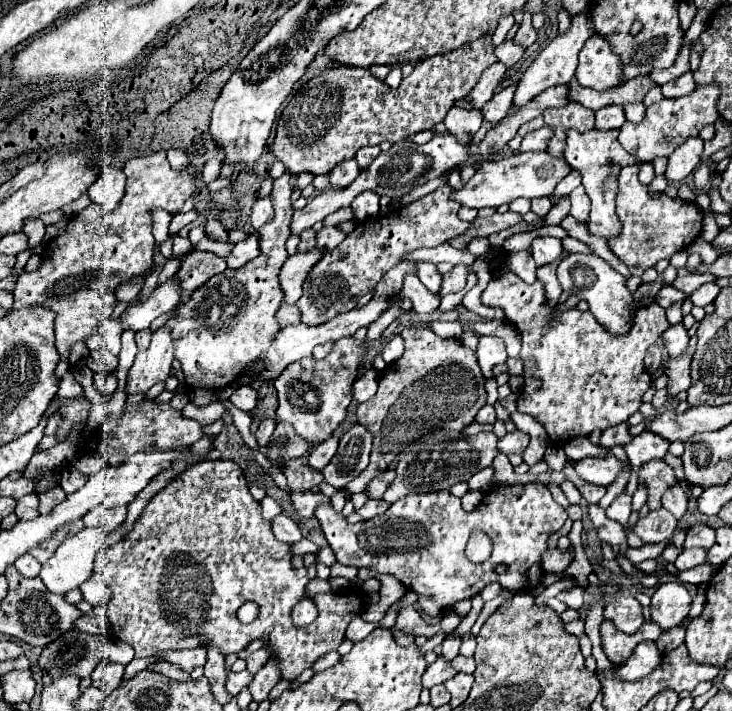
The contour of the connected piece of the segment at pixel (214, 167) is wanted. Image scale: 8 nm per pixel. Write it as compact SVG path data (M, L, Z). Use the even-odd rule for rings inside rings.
M212 158L212 160L208 160L208 162L204 164L204 170L202 170L200 178L202 178L206 184L210 184L212 180L216 180L216 178L220 176L220 168L222 168L222 160L220 160L220 158Z

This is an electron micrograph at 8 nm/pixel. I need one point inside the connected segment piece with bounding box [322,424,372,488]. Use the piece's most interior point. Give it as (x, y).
(352, 457)

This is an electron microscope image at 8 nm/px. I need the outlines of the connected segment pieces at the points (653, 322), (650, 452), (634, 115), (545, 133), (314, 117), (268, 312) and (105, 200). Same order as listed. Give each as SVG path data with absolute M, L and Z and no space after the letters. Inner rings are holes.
M514 272L498 276L490 280L486 290L482 292L482 304L493 308L502 308L506 320L512 322L522 340L520 358L524 360L524 386L518 396L518 412L530 414L536 418L548 432L554 444L564 444L570 438L588 436L592 430L606 430L610 426L626 422L642 404L642 394L650 388L650 374L644 370L644 354L646 350L662 336L662 332L670 326L666 320L666 310L656 302L638 308L630 334L616 338L600 328L598 320L590 312L566 310L554 316L554 310L544 304L544 284L536 280L534 284L526 284Z
M642 432L638 436L634 436L632 442L628 442L626 454L628 454L628 462L632 466L632 473L625 488L628 494L634 494L639 486L638 469L642 464L656 460L656 458L664 458L664 454L668 452L670 442L662 440L660 436L654 436L652 432Z
M638 102L638 104L626 104L624 106L624 114L626 114L626 120L638 122L644 116L644 104L642 102Z
M542 126L542 128L538 128L538 130L534 130L534 132L530 132L530 134L526 134L524 136L524 140L522 140L522 146L518 148L518 152L528 152L528 150L546 150L546 146L548 146L548 140L554 136L554 130L550 128L550 126Z
M488 32L480 36L478 40L468 42L452 52L420 60L414 66L414 72L402 78L402 84L396 90L388 88L382 80L376 80L368 68L346 68L346 66L328 68L320 72L318 76L314 76L312 80L308 80L286 104L276 126L276 140L274 140L272 152L276 154L278 160L284 162L290 174L300 174L300 172L328 174L338 162L354 158L356 150L360 150L362 146L374 146L384 140L394 144L422 130L432 130L432 126L444 120L446 112L454 106L456 100L462 100L470 94L480 74L494 62L496 62L496 56L494 56L492 32Z
M284 172L274 180L272 190L276 216L270 224L256 230L260 236L260 256L246 262L242 268L228 268L222 274L214 276L214 280L208 280L206 286L198 288L198 292L194 292L194 296L186 304L178 306L174 318L166 322L174 328L172 340L176 348L176 360L180 362L186 384L190 388L200 386L222 390L234 384L240 378L246 362L262 356L262 352L266 352L266 348L270 346L270 340L274 340L274 336L278 334L280 326L274 316L278 304L284 298L278 276L282 264L288 258L286 240L290 236L290 222L294 214L290 194L290 174ZM236 282L240 288L236 288Z
M108 165L101 167L98 180L94 180L86 194L94 204L98 204L106 214L110 214L120 206L124 188L126 188L124 172Z

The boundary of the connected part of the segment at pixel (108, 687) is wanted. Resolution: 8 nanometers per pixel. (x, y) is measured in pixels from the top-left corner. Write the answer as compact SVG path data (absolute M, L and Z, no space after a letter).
M102 660L92 672L92 682L104 694L110 694L120 686L122 674L124 674L124 666L122 664L116 664L116 662L110 662L110 660Z

